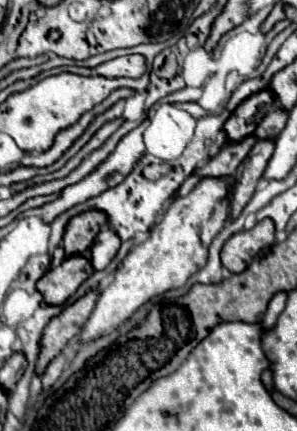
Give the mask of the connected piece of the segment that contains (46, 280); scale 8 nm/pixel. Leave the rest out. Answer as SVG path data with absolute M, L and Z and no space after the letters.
M75 254L65 258L57 268L51 268L47 274L43 274L37 282L37 290L41 290L43 300L47 304L63 304L91 274L91 260L81 254Z

